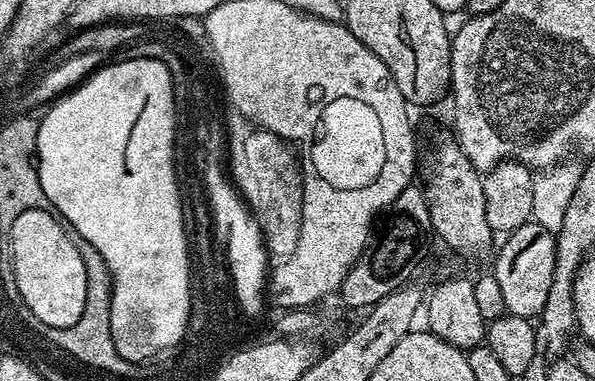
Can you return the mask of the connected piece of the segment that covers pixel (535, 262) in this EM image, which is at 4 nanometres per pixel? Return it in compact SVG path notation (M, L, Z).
M529 221L507 236L496 255L494 274L506 301L506 312L523 319L535 320L550 297L550 281L554 281L556 235L535 221Z

